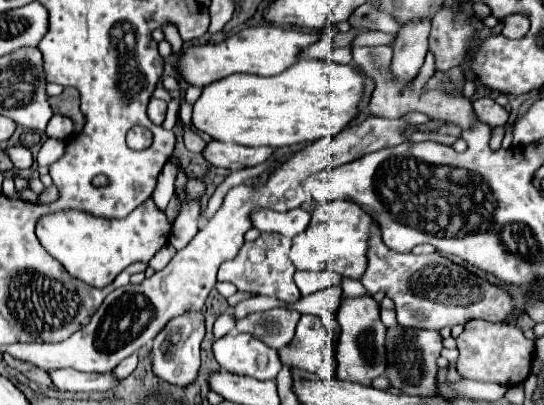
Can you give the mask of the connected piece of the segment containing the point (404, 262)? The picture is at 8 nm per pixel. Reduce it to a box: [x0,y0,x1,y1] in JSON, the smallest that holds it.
[362,229,512,329]

